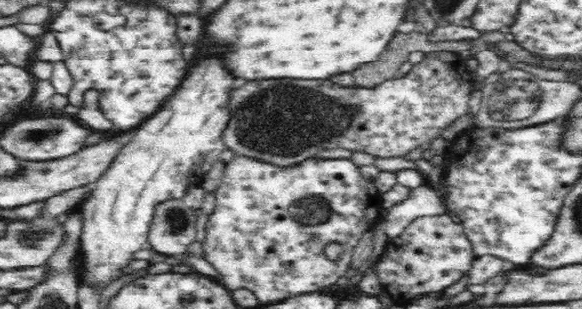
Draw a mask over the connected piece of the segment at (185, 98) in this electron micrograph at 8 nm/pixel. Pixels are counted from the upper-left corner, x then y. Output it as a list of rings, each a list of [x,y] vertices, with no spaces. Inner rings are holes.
[[[204,62],[204,66],[196,66],[196,70],[192,70],[188,74],[188,78],[184,80],[184,84],[176,90],[176,94],[172,94],[166,104],[162,105],[162,108],[149,117],[140,130],[136,132],[133,140],[123,149],[113,163],[113,166],[94,183],[93,189],[89,192],[89,200],[81,207],[82,215],[82,236],[79,236],[79,250],[82,250],[82,264],[77,264],[79,280],[82,280],[84,286],[90,286],[94,290],[106,290],[112,282],[120,280],[124,276],[124,270],[130,268],[130,264],[136,260],[136,252],[140,250],[150,248],[151,244],[148,242],[148,232],[150,232],[150,226],[152,224],[152,218],[154,218],[157,207],[167,201],[181,200],[184,198],[184,194],[188,192],[190,186],[200,186],[204,175],[212,168],[212,164],[216,164],[220,160],[220,154],[226,150],[226,146],[222,141],[223,130],[228,124],[228,110],[224,110],[224,98],[228,98],[228,90],[234,90],[234,88],[240,88],[244,86],[244,82],[232,82],[232,78],[228,78],[228,74],[224,74],[224,70],[220,70],[220,66],[216,66],[216,62]]]

